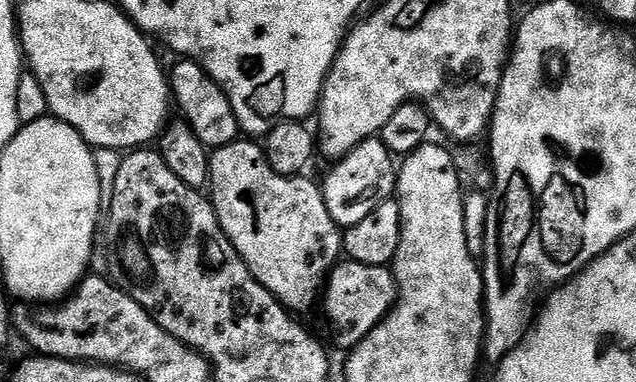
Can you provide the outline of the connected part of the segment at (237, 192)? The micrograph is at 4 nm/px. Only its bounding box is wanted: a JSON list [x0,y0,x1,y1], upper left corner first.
[208,141,343,313]

